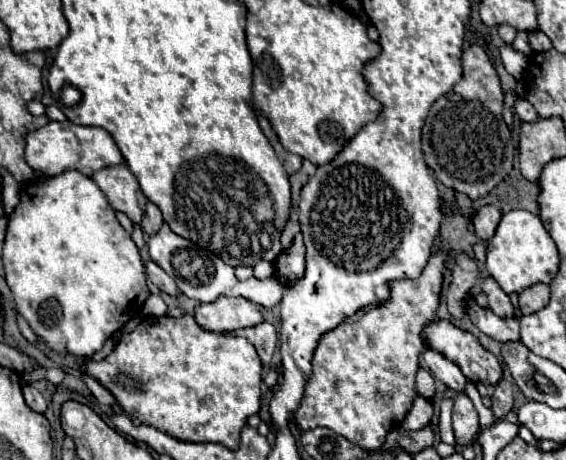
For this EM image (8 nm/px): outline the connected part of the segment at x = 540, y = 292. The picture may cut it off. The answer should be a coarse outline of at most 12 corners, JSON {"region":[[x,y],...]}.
{"region":[[536,283],[520,293],[520,309],[530,315],[550,299],[550,285]]}

